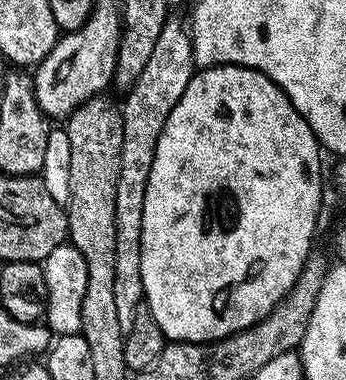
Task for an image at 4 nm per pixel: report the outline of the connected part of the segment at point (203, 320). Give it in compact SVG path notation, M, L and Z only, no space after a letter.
M224 63L221 67L205 67L196 70L195 74L191 76L185 93L181 93L181 101L177 101L177 105L173 105L173 113L169 113L169 121L165 121L165 129L157 141L157 153L153 157L153 169L149 169L149 185L145 189L145 217L141 221L141 281L143 282L143 297L145 305L151 310L153 321L157 321L157 325L161 325L163 336L168 341L177 343L212 343L214 339L224 339L230 335L236 335L238 331L243 331L255 323L260 323L287 296L289 289L293 289L293 285L299 279L299 274L305 265L308 255L312 254L313 251L311 242L315 239L315 222L319 219L319 202L323 199L323 171L319 168L319 154L321 154L321 148L315 139L313 129L309 129L305 117L301 117L301 113L297 113L297 109L289 101L287 94L265 73L261 73L252 67L238 67L232 63Z

